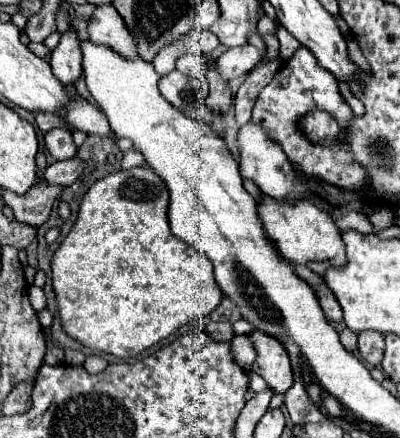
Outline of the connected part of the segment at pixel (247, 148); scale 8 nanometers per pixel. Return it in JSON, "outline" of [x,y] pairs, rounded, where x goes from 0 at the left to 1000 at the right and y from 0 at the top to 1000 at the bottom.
{"outline":[[[628,276],[618,285],[608,285],[598,295],[593,308],[593,326],[598,326],[598,354],[603,354],[603,400],[608,409],[633,409],[643,418],[643,427],[688,454],[753,454],[753,441],[773,441],[773,427],[758,422],[728,381],[728,368],[718,368],[718,358],[708,358],[708,340],[698,340],[698,331],[688,331],[688,322],[678,322],[678,313],[668,313],[668,304],[658,304],[658,295],[648,295],[648,285],[628,285]]]}

